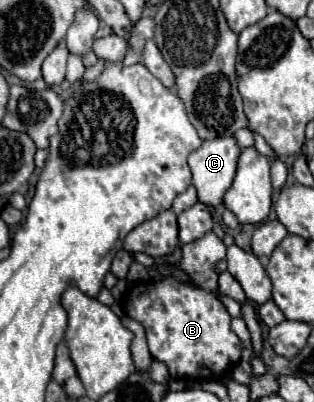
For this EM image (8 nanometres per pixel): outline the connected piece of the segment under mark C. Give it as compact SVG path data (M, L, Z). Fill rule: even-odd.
M234 136L206 140L198 150L188 156L190 170L194 174L194 186L198 200L206 206L222 202L228 186L232 186L240 146Z

